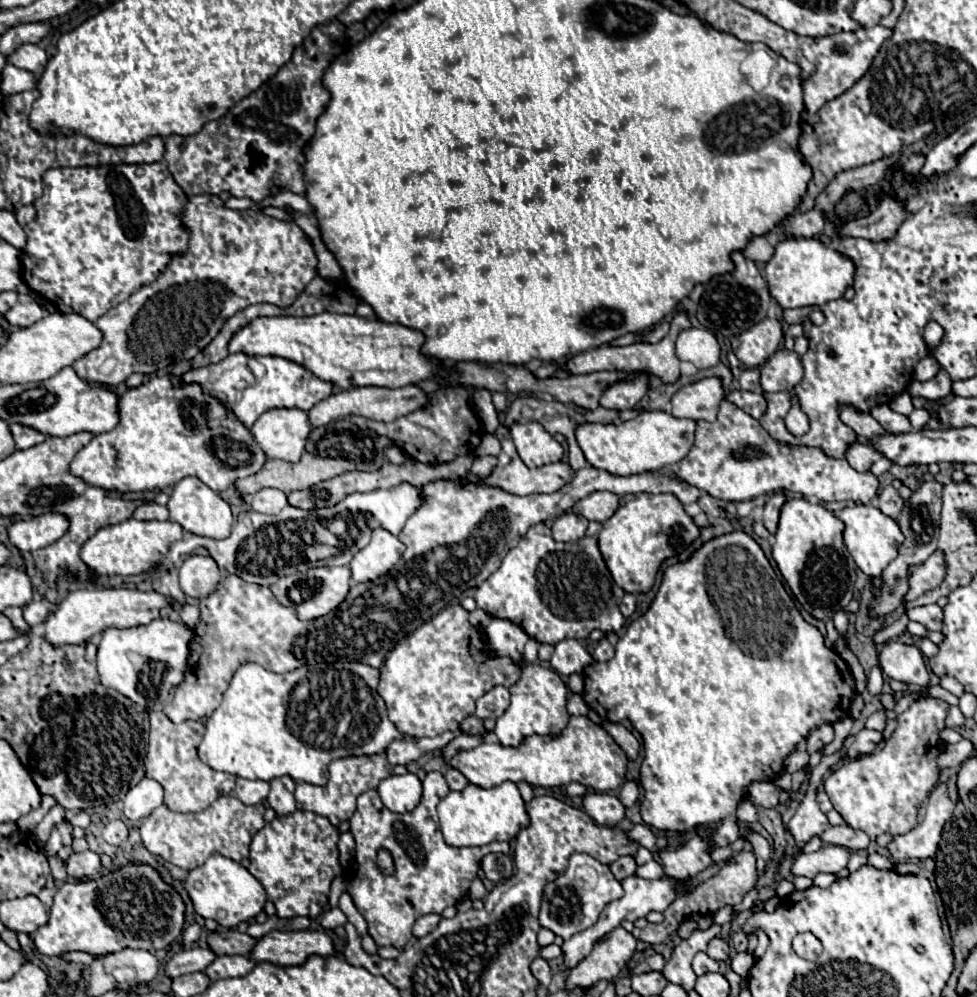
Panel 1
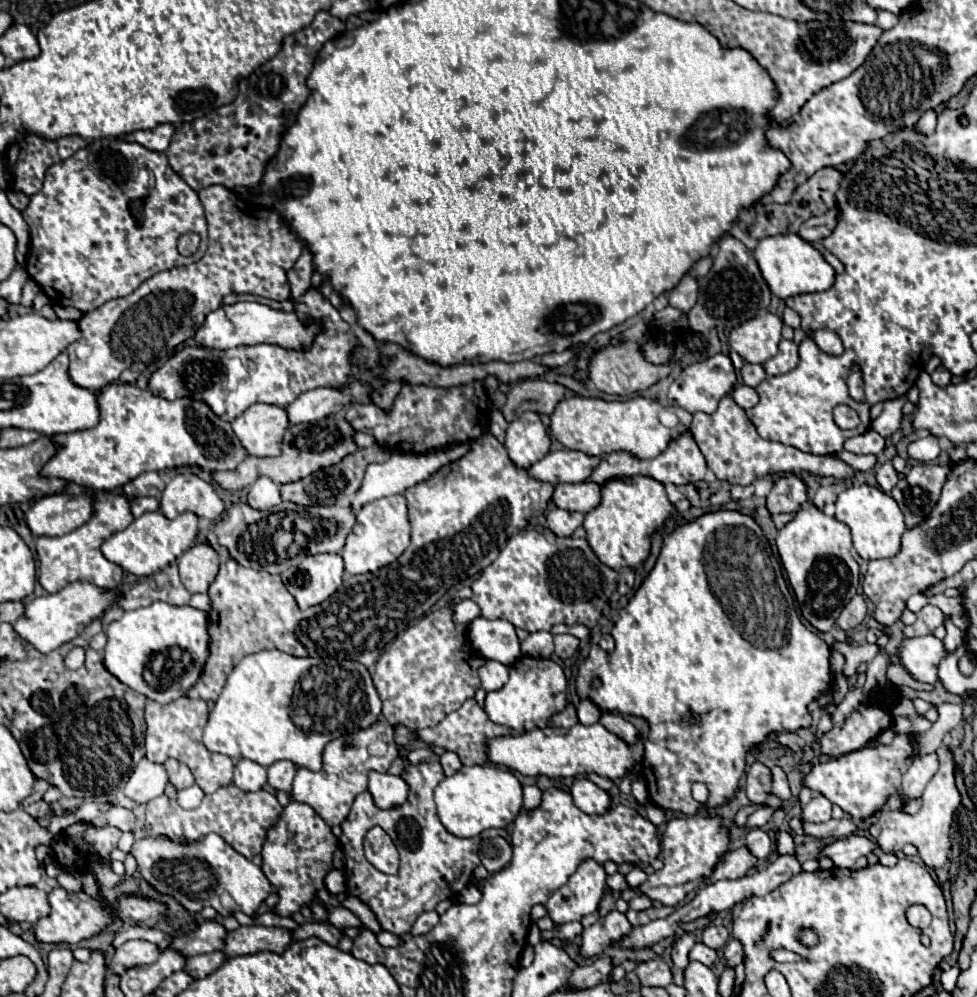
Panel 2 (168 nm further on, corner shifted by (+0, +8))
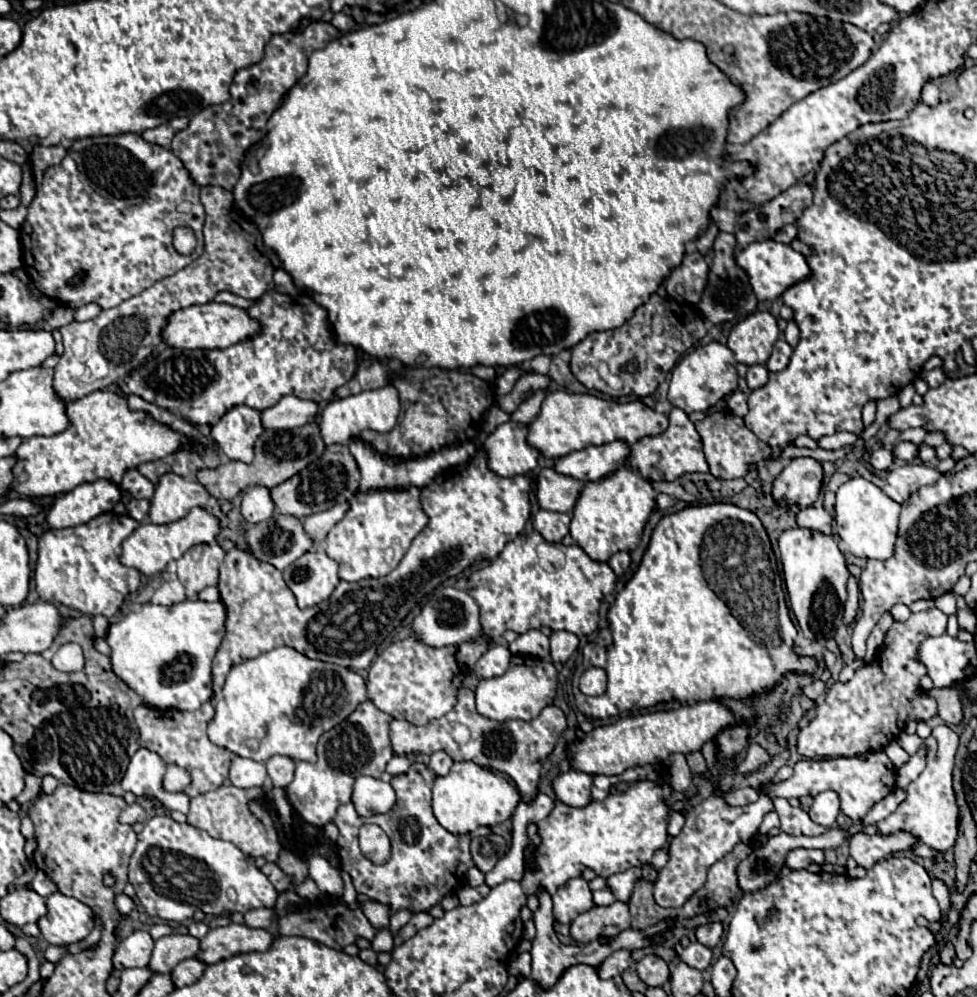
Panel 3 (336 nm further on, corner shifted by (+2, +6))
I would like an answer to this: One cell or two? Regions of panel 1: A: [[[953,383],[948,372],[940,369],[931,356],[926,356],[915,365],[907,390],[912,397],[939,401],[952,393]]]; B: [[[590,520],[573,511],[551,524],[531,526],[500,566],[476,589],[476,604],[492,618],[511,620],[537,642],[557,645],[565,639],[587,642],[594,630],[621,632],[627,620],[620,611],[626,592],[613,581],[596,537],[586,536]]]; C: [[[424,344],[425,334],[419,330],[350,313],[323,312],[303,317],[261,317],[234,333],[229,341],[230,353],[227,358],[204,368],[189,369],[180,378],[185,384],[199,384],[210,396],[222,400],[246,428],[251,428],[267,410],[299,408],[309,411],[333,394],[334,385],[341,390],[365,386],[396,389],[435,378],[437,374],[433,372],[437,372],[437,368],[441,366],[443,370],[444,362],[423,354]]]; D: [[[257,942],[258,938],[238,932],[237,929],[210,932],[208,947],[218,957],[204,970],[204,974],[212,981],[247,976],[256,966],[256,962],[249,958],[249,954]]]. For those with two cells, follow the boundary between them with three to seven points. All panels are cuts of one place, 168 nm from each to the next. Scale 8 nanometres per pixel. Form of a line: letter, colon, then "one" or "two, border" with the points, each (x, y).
A: two, border (940, 369), (929, 379), (911, 379)
B: two, border (550, 525), (552, 536), (557, 541), (575, 541), (585, 535)
C: two, border (230, 353), (284, 357), (299, 363), (317, 378), (333, 385)
D: two, border (218, 956), (224, 954), (248, 956)

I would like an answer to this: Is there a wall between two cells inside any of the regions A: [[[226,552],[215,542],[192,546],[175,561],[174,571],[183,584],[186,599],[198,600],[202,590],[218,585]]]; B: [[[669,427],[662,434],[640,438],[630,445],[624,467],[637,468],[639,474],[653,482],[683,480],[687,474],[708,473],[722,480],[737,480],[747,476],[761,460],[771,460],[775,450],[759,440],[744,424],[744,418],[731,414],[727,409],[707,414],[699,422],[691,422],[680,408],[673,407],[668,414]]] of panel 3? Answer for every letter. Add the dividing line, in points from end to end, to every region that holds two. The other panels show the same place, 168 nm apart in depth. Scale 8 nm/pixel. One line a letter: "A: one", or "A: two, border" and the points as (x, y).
A: one
B: two, border (695, 423), (694, 428), (701, 440), (702, 452), (710, 471)

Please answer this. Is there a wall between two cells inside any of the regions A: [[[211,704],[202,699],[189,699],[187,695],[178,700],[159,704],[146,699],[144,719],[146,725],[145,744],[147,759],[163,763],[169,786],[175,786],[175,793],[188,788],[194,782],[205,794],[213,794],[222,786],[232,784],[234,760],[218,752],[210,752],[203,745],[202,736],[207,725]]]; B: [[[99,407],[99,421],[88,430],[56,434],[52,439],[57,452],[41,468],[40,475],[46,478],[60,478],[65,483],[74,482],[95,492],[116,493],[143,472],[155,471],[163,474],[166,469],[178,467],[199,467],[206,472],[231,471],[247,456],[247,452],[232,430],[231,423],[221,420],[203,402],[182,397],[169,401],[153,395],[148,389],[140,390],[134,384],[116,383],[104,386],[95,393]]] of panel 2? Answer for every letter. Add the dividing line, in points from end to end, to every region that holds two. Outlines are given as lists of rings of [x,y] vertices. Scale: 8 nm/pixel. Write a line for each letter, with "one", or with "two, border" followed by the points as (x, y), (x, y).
A: two, border (163, 763), (169, 757), (175, 757), (188, 767), (195, 781)
B: one

